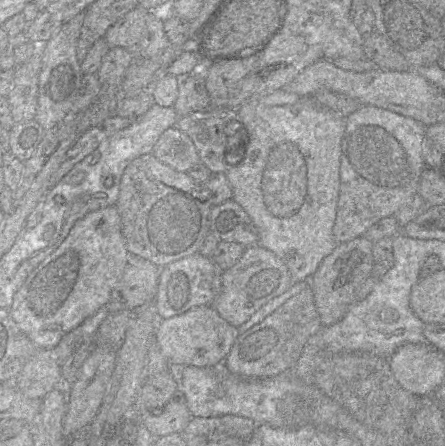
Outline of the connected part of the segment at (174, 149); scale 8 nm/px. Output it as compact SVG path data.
M177 126L166 129L155 143L152 154L171 168L187 172L200 162L192 139Z

